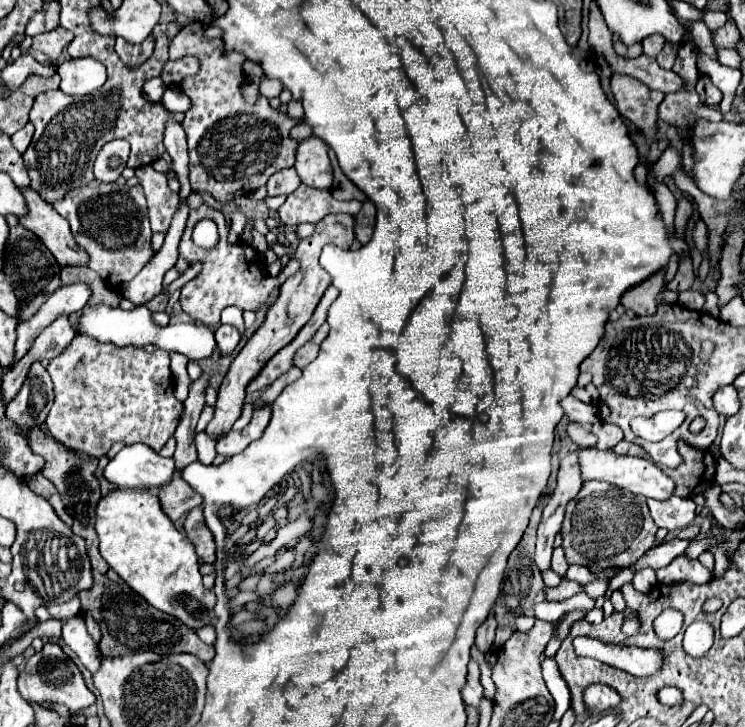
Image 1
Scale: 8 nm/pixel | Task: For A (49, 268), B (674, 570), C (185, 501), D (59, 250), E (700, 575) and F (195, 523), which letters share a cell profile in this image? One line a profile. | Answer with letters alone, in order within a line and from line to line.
A
B E
C
D
F

